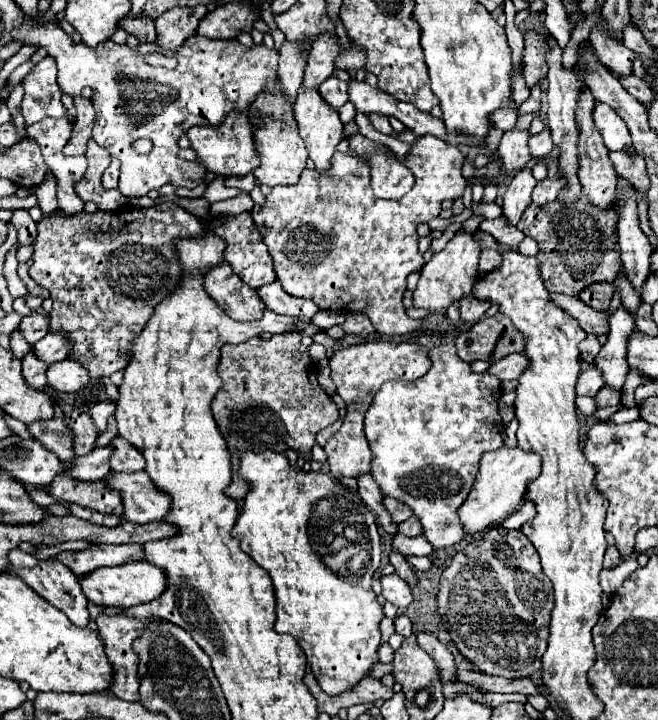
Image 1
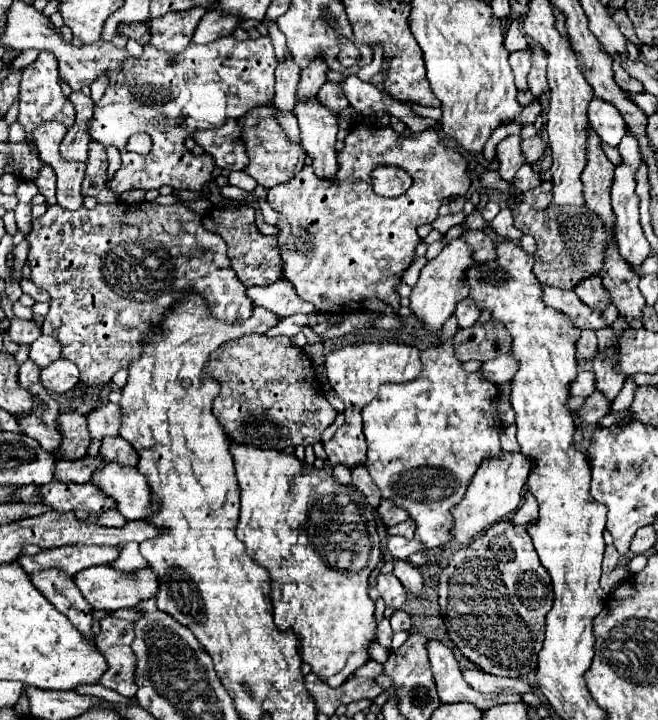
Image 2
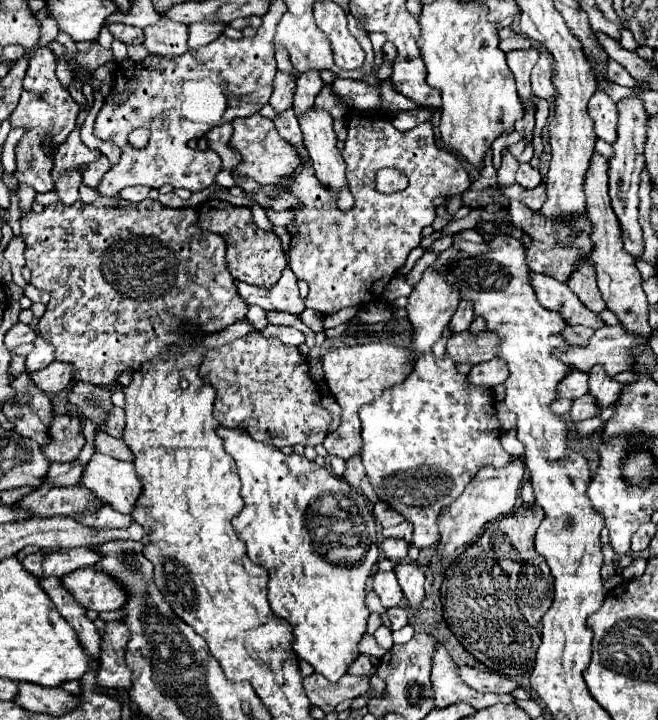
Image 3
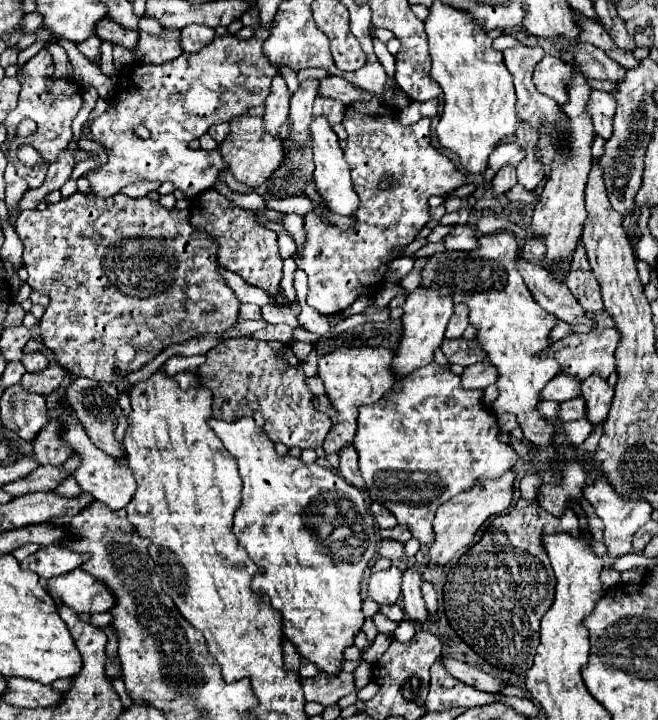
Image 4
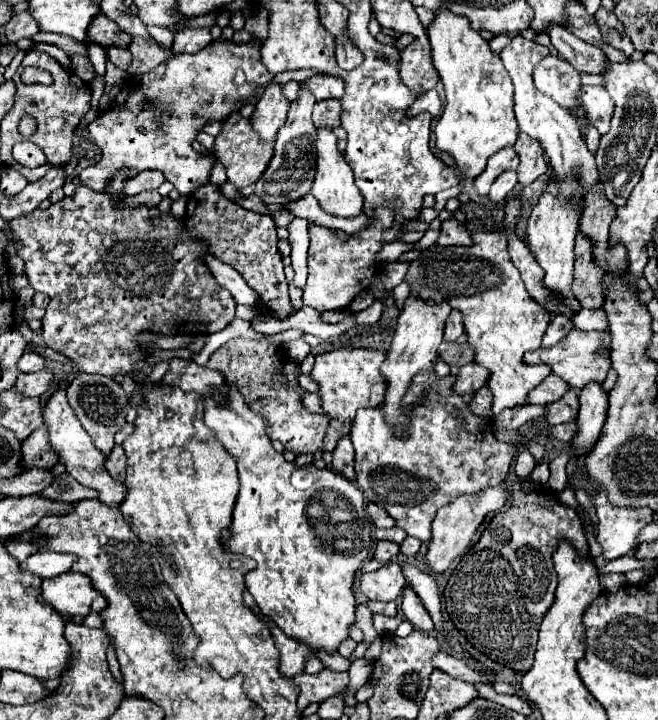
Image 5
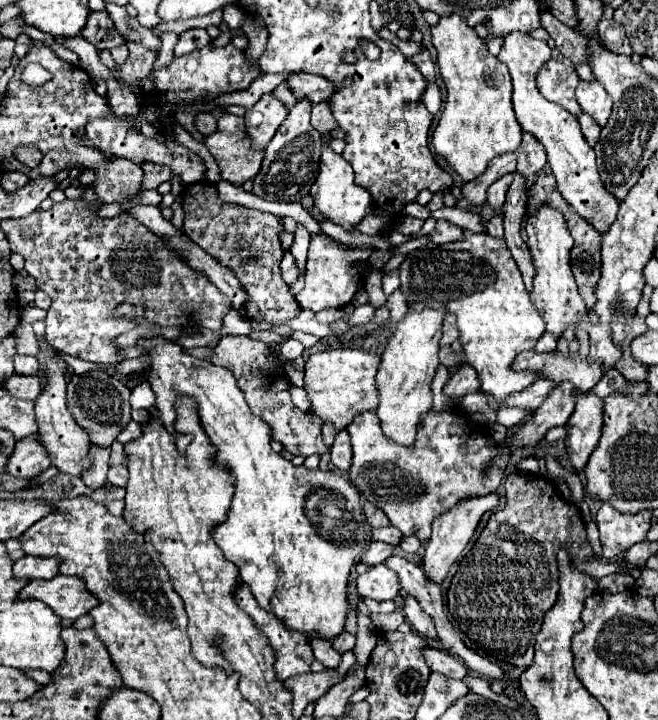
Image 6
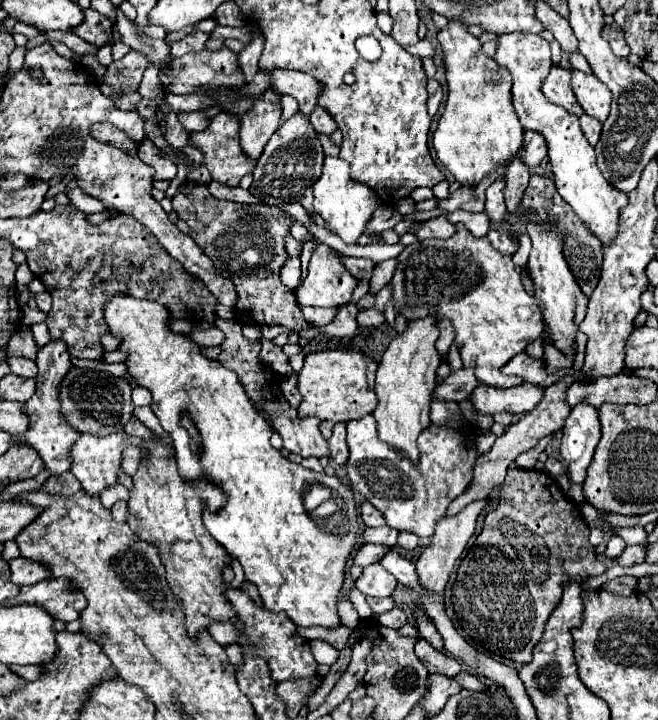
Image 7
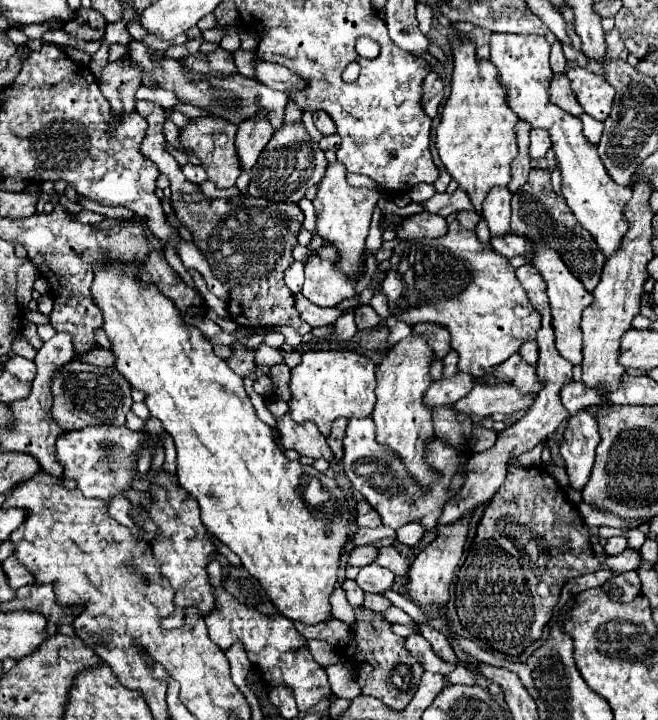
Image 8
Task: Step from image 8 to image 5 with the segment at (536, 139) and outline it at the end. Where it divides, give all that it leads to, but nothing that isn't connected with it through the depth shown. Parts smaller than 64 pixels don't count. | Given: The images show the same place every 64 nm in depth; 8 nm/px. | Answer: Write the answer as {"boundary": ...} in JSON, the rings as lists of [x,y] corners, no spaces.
{"boundary":[[[520,134],[518,142],[514,144],[514,150],[520,158],[520,166],[516,172],[518,172],[518,182],[522,186],[528,186],[530,182],[534,182],[538,176],[542,176],[546,172],[544,150],[540,148],[540,144],[536,140]]]}

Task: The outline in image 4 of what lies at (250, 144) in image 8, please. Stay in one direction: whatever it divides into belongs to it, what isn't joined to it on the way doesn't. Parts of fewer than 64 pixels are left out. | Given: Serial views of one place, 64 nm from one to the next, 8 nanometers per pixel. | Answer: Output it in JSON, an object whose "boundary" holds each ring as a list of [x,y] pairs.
{"boundary":[[[278,74],[274,80],[272,80],[272,88],[270,88],[270,94],[264,102],[264,130],[268,130],[272,136],[278,136],[278,128],[282,124],[286,124],[288,120],[288,106],[290,106],[290,92],[286,88],[286,82],[284,78]]]}

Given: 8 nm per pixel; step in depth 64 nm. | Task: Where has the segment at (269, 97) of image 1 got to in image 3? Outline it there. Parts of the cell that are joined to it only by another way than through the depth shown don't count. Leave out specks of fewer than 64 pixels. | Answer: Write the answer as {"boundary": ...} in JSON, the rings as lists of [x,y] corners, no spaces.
{"boundary":[[[252,114],[248,118],[232,120],[234,134],[230,138],[230,148],[240,154],[240,164],[234,168],[234,174],[240,178],[252,178],[258,184],[278,184],[282,176],[290,176],[300,166],[300,156],[292,144],[278,136],[274,122],[260,114]]]}

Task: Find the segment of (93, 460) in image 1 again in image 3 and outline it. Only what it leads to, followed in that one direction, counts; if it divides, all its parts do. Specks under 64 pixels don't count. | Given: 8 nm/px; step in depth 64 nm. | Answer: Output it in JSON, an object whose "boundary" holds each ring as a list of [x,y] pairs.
{"boundary":[[[52,464],[52,468],[48,468],[48,484],[54,486],[74,486],[80,480],[84,466],[80,464]]]}

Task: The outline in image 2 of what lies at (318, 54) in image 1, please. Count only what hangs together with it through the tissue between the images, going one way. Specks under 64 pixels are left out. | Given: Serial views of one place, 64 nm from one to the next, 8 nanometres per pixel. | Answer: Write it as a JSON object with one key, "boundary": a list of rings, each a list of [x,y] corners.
{"boundary":[[[320,60],[312,62],[306,70],[302,70],[300,84],[298,84],[298,92],[296,92],[298,100],[316,98],[316,92],[326,82],[326,72],[328,72],[328,66],[324,62],[320,62]]]}

